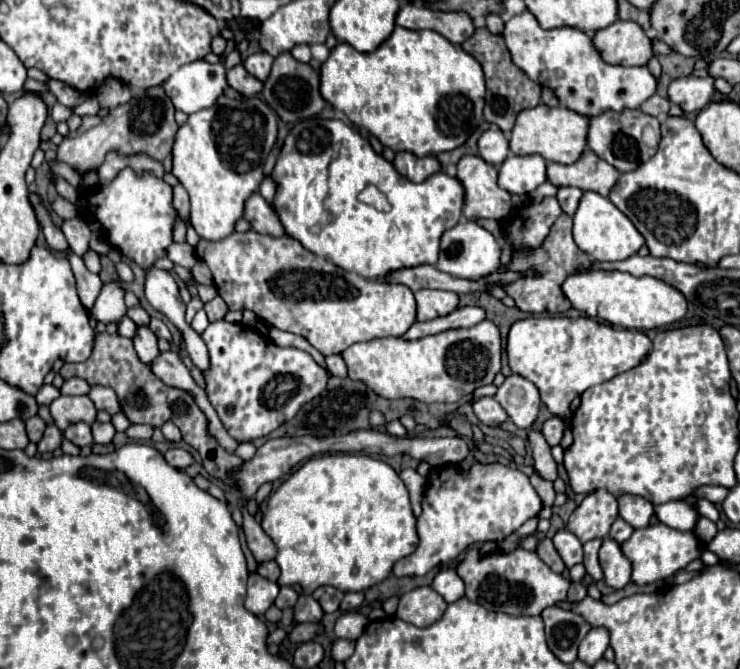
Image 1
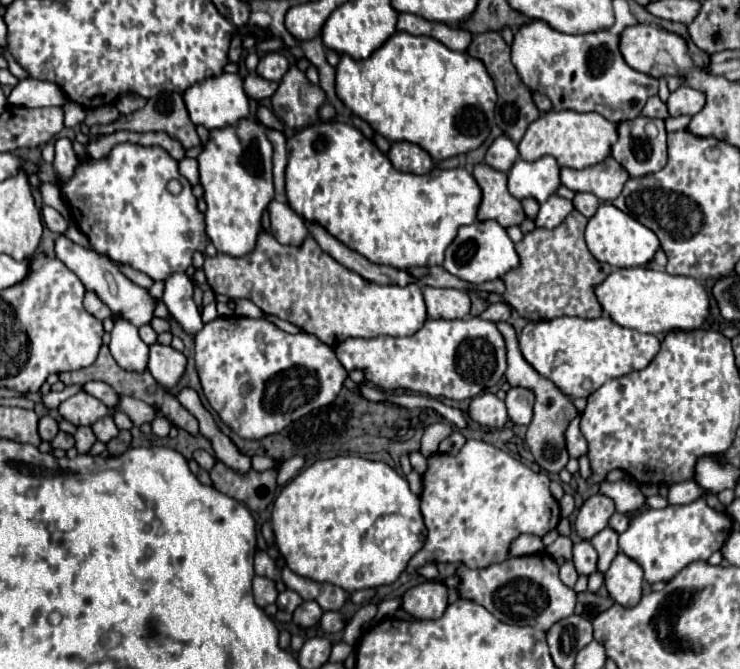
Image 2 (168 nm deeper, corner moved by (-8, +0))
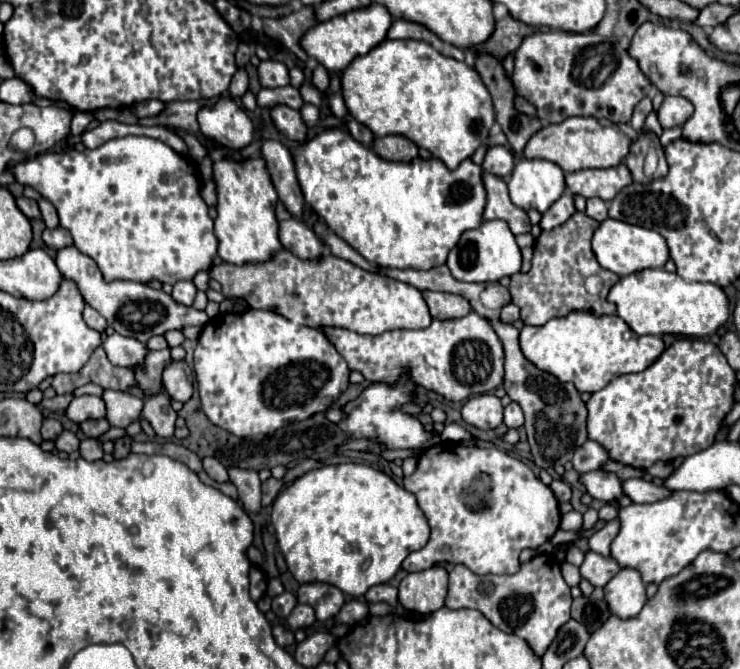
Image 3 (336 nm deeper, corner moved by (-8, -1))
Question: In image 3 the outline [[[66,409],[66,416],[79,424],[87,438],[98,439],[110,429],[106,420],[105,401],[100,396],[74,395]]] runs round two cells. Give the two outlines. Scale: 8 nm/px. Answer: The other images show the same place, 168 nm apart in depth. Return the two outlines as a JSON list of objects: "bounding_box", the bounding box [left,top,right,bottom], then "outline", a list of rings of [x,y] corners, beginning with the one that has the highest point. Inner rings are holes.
[{"bounding_box":[66,395,106,424],"outline":[[[74,395],[66,409],[66,416],[76,424],[85,420],[106,419],[105,401],[100,396]]]},{"bounding_box":[79,419,110,439],"outline":[[[106,419],[85,420],[85,422],[79,423],[79,426],[87,438],[96,439],[110,429],[110,424],[107,423]]]}]

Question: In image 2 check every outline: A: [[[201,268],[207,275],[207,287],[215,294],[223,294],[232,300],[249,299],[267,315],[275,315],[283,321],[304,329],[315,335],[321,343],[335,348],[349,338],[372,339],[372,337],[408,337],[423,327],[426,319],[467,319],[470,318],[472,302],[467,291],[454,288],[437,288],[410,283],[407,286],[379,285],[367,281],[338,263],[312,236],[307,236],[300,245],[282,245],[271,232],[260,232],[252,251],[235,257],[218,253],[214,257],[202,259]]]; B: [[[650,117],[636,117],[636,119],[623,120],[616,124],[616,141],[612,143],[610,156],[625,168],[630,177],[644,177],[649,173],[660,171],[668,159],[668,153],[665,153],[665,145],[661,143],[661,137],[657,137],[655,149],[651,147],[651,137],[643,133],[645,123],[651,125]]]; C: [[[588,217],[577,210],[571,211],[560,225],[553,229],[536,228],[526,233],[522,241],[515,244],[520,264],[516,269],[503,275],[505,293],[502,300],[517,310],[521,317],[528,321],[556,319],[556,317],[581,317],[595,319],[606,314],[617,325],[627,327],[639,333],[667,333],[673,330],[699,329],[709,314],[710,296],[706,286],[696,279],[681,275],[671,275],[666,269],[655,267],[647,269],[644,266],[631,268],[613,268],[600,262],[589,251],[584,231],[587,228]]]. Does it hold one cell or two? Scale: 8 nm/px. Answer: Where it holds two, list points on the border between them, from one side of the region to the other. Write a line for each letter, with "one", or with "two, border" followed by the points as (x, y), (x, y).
A: two, border (420, 286), (424, 302), (427, 317)
B: one
C: two, border (613, 268), (593, 288), (596, 300), (604, 313)

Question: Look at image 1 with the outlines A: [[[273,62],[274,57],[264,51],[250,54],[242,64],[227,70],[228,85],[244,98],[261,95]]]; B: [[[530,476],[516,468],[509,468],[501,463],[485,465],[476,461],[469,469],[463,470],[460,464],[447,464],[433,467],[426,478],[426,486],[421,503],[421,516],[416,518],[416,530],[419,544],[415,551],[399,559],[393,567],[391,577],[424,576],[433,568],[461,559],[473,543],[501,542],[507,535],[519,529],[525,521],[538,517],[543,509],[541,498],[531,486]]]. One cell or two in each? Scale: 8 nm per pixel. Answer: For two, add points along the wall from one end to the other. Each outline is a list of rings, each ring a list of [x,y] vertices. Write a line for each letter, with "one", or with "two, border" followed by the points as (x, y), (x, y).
A: two, border (242, 64), (251, 74), (263, 82)
B: one

